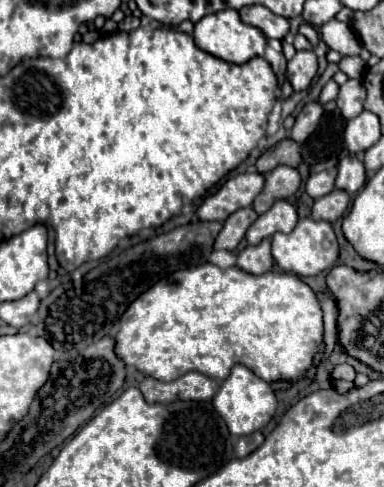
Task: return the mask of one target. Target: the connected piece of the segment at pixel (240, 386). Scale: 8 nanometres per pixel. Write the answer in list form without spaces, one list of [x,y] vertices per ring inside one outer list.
[[[237,364],[231,368],[229,378],[221,382],[219,392],[213,396],[213,406],[219,412],[219,416],[225,420],[233,436],[247,436],[255,430],[261,430],[273,418],[277,400],[275,400],[275,392],[265,380],[257,378],[249,368]]]

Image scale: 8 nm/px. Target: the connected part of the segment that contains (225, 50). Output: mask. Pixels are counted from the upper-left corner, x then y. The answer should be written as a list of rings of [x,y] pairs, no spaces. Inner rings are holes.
[[[223,10],[223,12],[205,16],[203,20],[199,20],[195,24],[193,38],[201,50],[205,50],[225,62],[233,62],[233,64],[245,64],[253,56],[263,56],[265,48],[267,48],[267,36],[263,36],[263,32],[259,32],[259,28],[251,28],[249,24],[243,24],[243,20],[239,20],[237,10]]]

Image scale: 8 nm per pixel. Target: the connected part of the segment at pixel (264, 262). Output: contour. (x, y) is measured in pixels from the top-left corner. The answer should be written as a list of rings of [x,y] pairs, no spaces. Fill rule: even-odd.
[[[263,240],[257,246],[247,246],[237,254],[237,266],[249,274],[265,274],[273,268],[271,240]]]

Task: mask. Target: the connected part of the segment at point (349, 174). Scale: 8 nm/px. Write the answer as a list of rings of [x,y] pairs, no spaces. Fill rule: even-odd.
[[[345,156],[341,162],[339,162],[339,174],[337,174],[337,180],[335,180],[335,186],[349,192],[349,194],[355,194],[363,188],[367,176],[365,176],[365,166],[359,158],[355,156]]]

